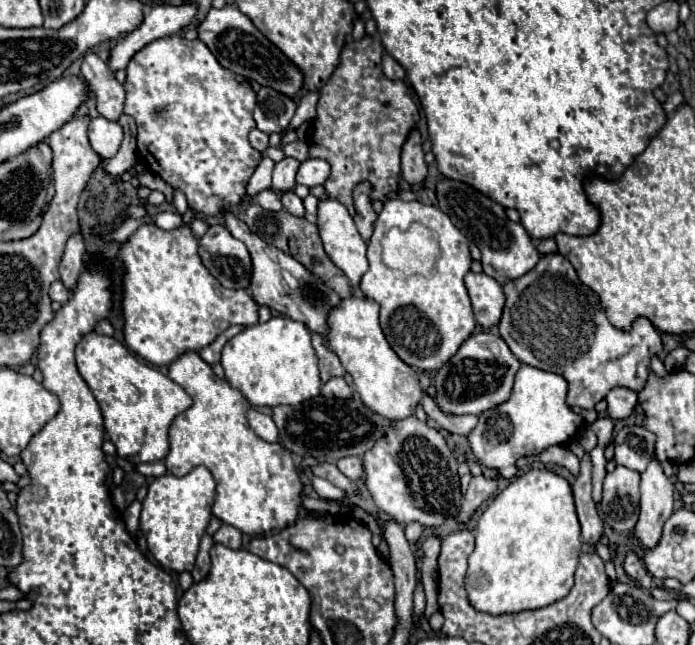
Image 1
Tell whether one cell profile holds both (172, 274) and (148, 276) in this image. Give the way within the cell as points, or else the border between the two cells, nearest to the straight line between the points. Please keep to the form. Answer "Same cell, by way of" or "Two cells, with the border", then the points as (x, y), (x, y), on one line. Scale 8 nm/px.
Same cell, by way of (160, 270)

